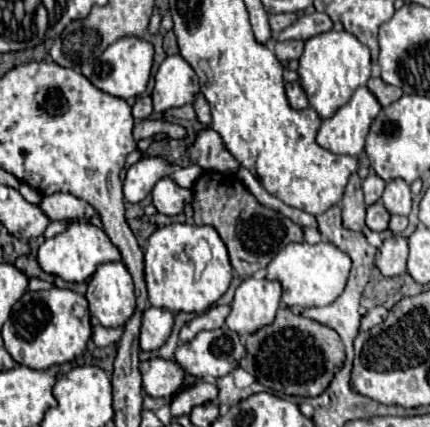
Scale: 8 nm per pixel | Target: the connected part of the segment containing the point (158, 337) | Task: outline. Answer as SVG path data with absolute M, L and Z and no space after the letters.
M147 308L143 312L143 324L141 324L141 350L157 350L165 344L173 328L173 314L165 308Z

